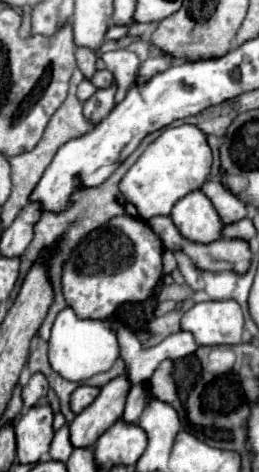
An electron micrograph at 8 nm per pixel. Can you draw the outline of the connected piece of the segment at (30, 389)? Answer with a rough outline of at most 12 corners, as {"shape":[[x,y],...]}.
{"shape":[[42,372],[34,374],[22,388],[26,408],[46,398],[48,380]]}

